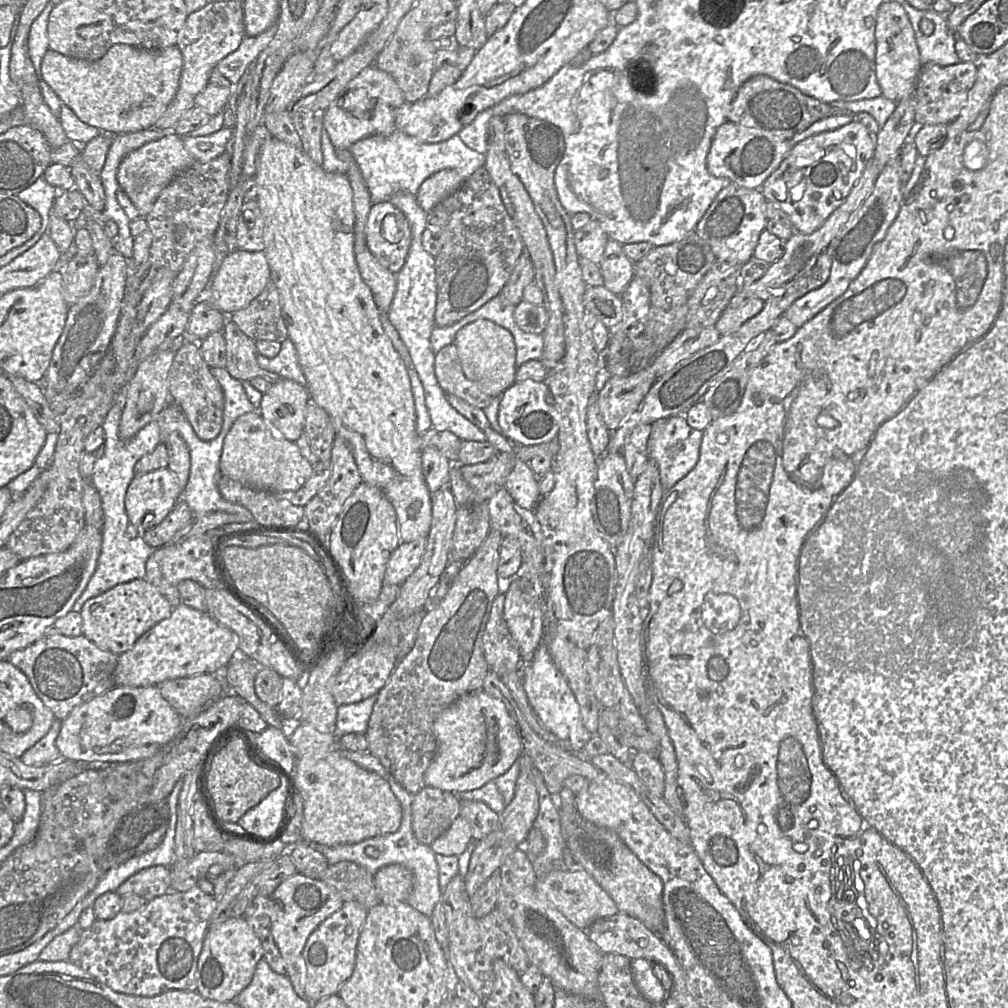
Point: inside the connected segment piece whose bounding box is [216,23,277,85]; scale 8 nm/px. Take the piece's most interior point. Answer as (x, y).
(233, 66)

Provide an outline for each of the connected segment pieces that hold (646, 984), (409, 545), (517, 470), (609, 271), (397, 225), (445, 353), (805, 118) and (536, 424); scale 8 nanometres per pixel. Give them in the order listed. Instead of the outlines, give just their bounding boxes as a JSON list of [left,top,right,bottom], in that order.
[[630,958,667,1004],[384,538,427,585],[505,459,541,510],[599,240,634,295],[365,201,411,275],[434,344,493,410],[728,74,830,140],[498,381,560,445]]

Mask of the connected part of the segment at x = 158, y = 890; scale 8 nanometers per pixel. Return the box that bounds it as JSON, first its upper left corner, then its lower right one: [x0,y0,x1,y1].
[115,866,171,901]

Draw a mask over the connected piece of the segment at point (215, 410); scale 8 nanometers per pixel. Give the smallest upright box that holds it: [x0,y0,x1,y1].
[169,338,223,441]

